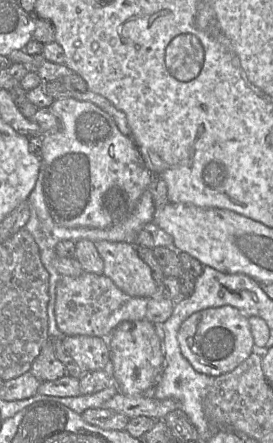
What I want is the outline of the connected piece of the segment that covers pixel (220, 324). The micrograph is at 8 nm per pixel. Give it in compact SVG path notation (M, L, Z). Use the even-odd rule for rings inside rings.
M229 305L193 313L181 324L178 342L183 356L193 368L213 377L234 370L253 353L255 345L248 319Z

